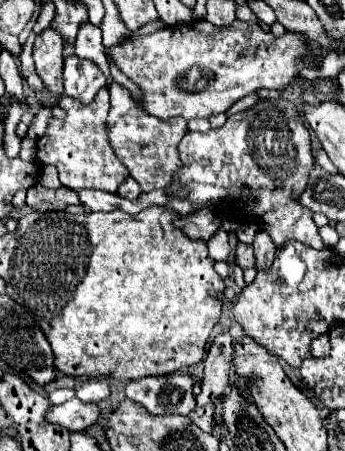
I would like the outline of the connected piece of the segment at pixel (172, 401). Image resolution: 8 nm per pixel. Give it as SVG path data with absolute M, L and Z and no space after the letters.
M168 374L148 378L152 382L142 386L142 378L126 386L126 396L138 404L144 402L152 414L190 414L196 406L192 394L192 380L186 374Z

